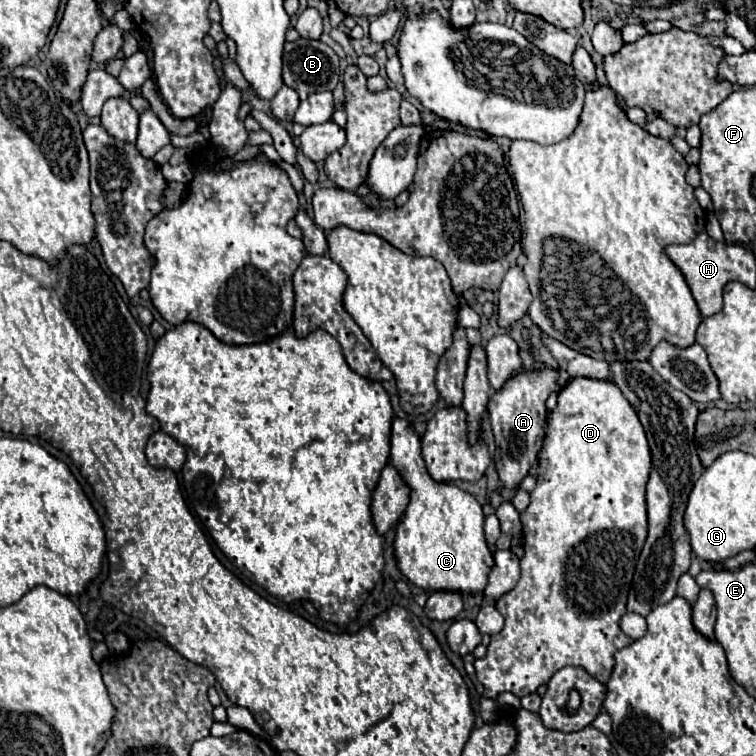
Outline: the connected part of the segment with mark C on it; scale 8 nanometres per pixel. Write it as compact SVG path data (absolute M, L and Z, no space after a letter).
M394 418L390 436L389 464L409 486L409 504L395 528L395 560L411 584L425 590L483 592L493 566L493 556L483 534L481 504L449 482L433 480L423 464L419 436L402 418Z

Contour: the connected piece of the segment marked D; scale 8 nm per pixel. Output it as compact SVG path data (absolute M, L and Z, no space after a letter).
M573 378L571 384L559 390L557 406L551 414L547 414L547 434L539 452L539 468L537 468L537 486L531 492L531 504L521 512L521 526L523 526L523 558L521 558L521 578L517 586L501 596L495 606L505 616L503 630L491 638L491 644L487 646L487 654L481 660L475 660L475 674L477 680L485 686L483 696L497 698L501 692L511 692L519 698L533 694L539 686L547 684L549 678L565 668L565 666L583 666L593 678L599 682L607 682L611 678L611 668L615 666L615 652L619 648L625 648L627 644L633 644L633 640L621 630L621 618L627 612L627 594L631 590L631 580L635 572L635 562L639 558L639 552L645 544L648 531L647 510L645 510L645 484L649 480L651 470L651 450L643 432L643 426L639 424L639 418L635 416L635 410L631 404L627 404L627 398L619 392L619 388L613 382L601 382L591 378Z

